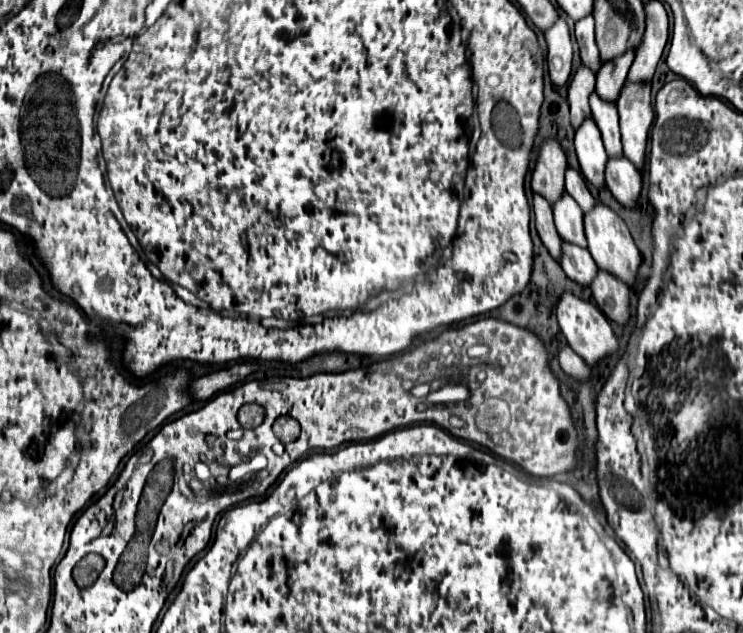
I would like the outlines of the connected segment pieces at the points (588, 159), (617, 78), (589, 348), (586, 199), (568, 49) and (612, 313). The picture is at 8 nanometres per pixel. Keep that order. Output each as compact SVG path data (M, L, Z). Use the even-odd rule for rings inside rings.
M585 117L585 121L575 131L575 151L579 157L581 173L595 187L605 187L605 147L601 143L599 127L593 123L593 117Z
M625 51L623 55L615 57L613 61L603 61L597 71L597 93L601 99L615 101L625 79L629 73L629 67L633 63L635 51Z
M565 291L565 295L561 295L561 299L557 301L555 315L557 315L559 327L561 327L563 335L567 337L567 343L571 345L571 349L579 357L583 357L589 365L595 365L599 359L603 359L605 355L609 355L617 349L617 337L613 333L607 317L591 301L579 299L573 293Z
M567 167L567 171L565 171L565 191L569 195L573 195L573 199L579 203L579 207L583 211L589 211L595 205L595 199L591 197L583 175L579 171L575 171L573 167Z
M563 17L545 31L545 41L549 47L547 53L547 67L553 85L565 85L571 75L571 59L573 59L573 43L571 43L571 33L569 25Z
M599 269L591 281L591 291L597 307L615 323L623 325L629 321L629 287L621 279L611 277L609 271Z

